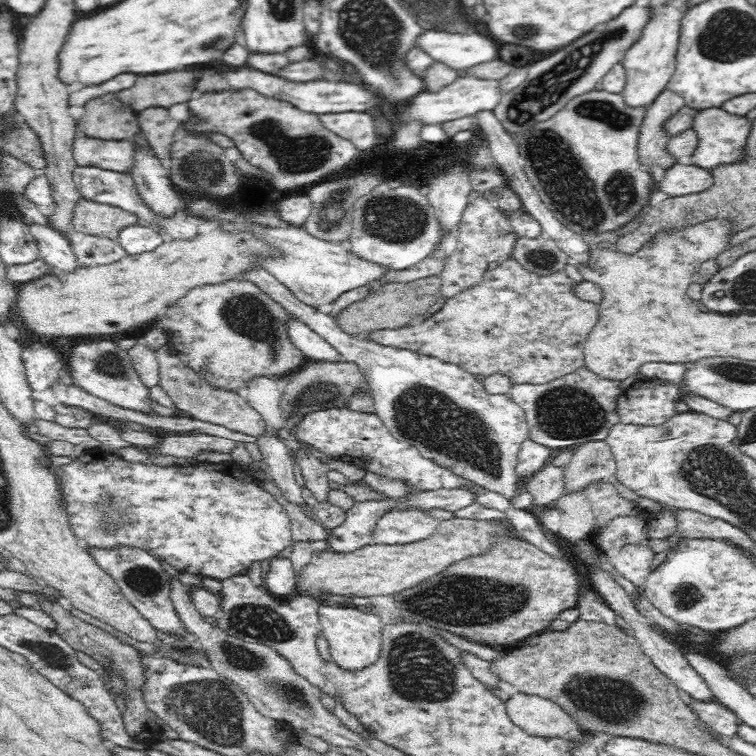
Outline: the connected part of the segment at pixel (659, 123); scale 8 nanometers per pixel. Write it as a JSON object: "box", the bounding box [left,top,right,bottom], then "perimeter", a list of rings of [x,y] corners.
{"box":[637,89,684,169],"perimeter":[[[666,89],[645,110],[637,142],[637,154],[641,162],[647,164],[645,168],[660,164],[661,168],[670,169],[675,165],[676,160],[667,149],[670,136],[666,132],[666,123],[684,106],[684,99]]]}

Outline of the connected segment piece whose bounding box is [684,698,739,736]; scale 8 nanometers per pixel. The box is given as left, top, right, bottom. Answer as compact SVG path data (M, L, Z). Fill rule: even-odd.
M686 698L684 701L715 734L734 736L738 732L738 715L718 701L709 699L704 702L697 698Z

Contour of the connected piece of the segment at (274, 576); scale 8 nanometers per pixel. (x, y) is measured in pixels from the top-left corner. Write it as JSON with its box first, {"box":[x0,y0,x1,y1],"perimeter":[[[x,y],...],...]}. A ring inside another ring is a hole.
{"box":[263,556,297,596],"perimeter":[[[280,556],[272,557],[267,561],[266,579],[263,587],[266,592],[274,596],[290,596],[295,592],[297,577],[292,560]]]}

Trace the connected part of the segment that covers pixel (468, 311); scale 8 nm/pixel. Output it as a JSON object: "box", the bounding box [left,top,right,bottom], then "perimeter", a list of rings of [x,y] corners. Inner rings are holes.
{"box":[367,258,599,384],"perimeter":[[[512,258],[484,273],[480,283],[449,298],[430,320],[408,323],[406,327],[375,330],[367,338],[382,346],[416,351],[418,354],[456,363],[470,374],[504,374],[512,384],[547,383],[585,366],[584,345],[599,319],[599,305],[575,295],[575,282],[562,271],[537,275],[527,271]]]}

